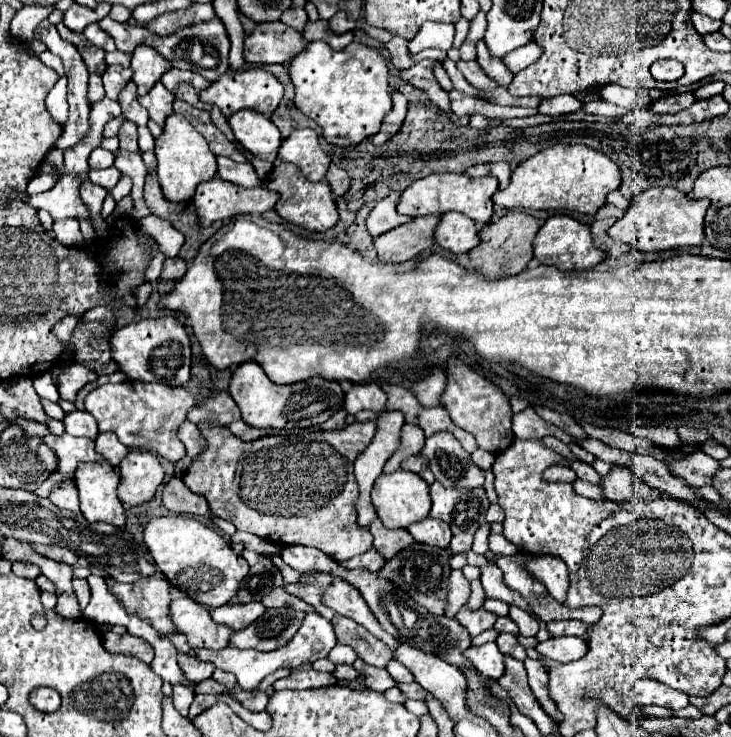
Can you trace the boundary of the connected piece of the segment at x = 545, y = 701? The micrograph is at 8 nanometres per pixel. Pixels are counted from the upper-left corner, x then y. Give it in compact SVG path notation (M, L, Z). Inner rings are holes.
M526 659L524 667L528 671L528 683L530 683L536 699L540 701L542 709L550 717L554 717L558 721L560 719L560 711L556 709L556 703L552 701L552 697L548 693L548 673L544 673L544 667L540 665L540 661L534 661L534 659Z

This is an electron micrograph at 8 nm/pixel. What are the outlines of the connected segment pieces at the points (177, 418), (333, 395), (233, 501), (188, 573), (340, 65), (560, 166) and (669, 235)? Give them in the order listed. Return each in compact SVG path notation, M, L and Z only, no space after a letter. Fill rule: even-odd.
M108 383L86 395L86 411L98 421L100 433L112 431L128 449L152 451L172 463L186 455L184 443L178 439L178 427L186 421L186 415L194 405L198 405L198 399L186 387L168 387L160 383Z
M248 361L234 371L230 381L230 395L242 413L242 421L258 429L266 429L266 427L268 429L294 429L294 427L306 429L306 427L328 421L336 411L342 409L342 403L344 403L344 393L336 381L324 381L320 377L314 377L312 381L278 387L266 377L266 373L254 361Z
M352 423L340 433L302 431L298 435L270 435L250 443L234 437L220 425L198 425L208 441L208 449L188 467L182 477L186 487L206 497L212 515L236 525L238 531L254 533L276 545L316 547L334 561L346 561L366 553L372 547L372 535L356 523L358 485L354 481L354 461L370 445L376 433L376 423Z
M174 515L150 519L144 527L144 543L170 585L178 585L180 591L204 607L220 607L228 603L236 595L242 577L248 573L248 563L242 555L236 555L222 535L194 517Z
M322 41L308 43L308 49L292 61L290 79L296 89L294 105L322 127L322 135L332 145L350 147L376 135L382 119L392 109L388 65L376 49L358 41L342 51L332 51Z
M554 145L520 163L510 185L494 193L494 203L506 209L568 209L594 215L604 205L606 195L618 187L620 169L604 153L586 145Z
M652 187L630 201L624 217L608 229L608 235L640 251L664 251L700 245L704 239L704 215L708 205L708 199L690 199L676 187Z

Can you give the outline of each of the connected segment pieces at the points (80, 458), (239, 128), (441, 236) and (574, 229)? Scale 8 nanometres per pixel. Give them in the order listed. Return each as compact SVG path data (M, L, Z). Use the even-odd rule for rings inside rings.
M48 433L42 441L54 451L58 463L56 463L56 469L50 473L50 477L34 491L38 497L50 497L50 491L58 487L62 481L74 483L74 473L80 463L106 461L106 457L96 453L94 441L88 437L72 437L68 433L56 437Z
M240 111L234 113L232 117L228 117L228 123L234 131L234 137L256 157L274 163L278 157L278 149L282 145L282 137L280 131L276 129L276 125L260 115L260 113L252 113L252 111Z
M456 211L446 213L436 227L436 243L452 253L468 253L480 243L476 223Z
M552 215L540 227L540 231L534 239L534 257L540 263L554 265L560 271L582 271L582 269L594 269L606 257L606 253L594 247L588 225L576 221L568 215Z

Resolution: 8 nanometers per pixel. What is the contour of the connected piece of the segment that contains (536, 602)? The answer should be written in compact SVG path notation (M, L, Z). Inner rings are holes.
M486 553L486 557L490 561L494 561L502 573L504 573L504 583L518 591L524 601L532 607L534 615L544 621L544 623L550 623L550 621L568 621L571 619L581 620L588 624L594 624L600 619L599 607L581 607L576 609L568 609L564 607L562 603L558 603L556 599L552 599L548 595L548 591L544 589L544 585L534 579L524 567L522 567L522 561L524 561L524 555L514 555L514 557L496 557L494 553Z

